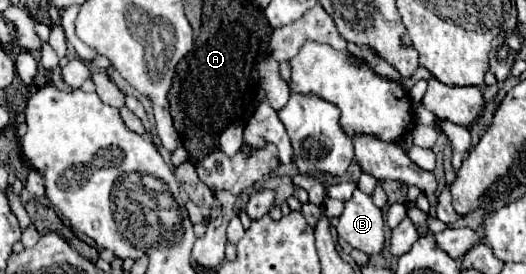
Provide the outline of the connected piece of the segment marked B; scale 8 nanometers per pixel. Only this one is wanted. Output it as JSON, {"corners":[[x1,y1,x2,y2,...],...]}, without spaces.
{"corners":[[355,189,353,197,345,201,345,209,337,223,337,233,351,247,361,249,367,255,377,255,383,249,383,213,373,203,371,195]]}

